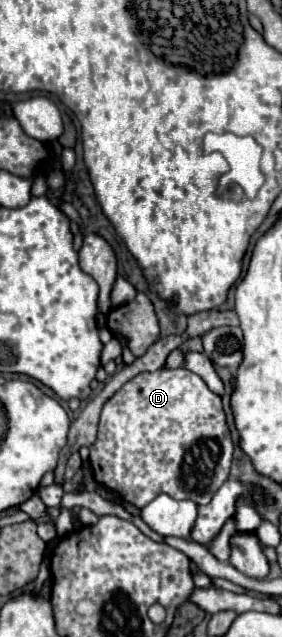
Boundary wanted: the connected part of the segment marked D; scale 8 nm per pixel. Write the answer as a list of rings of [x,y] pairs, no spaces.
[[[178,368],[178,370],[156,370],[156,372],[142,372],[136,378],[132,378],[130,382],[126,382],[126,386],[122,386],[102,408],[100,414],[100,424],[98,424],[98,438],[96,442],[90,446],[90,466],[92,466],[92,476],[94,480],[104,486],[108,492],[120,496],[122,500],[134,504],[134,506],[146,506],[148,502],[152,502],[158,494],[168,494],[176,500],[192,500],[198,506],[206,506],[212,500],[212,494],[216,494],[216,490],[224,484],[224,480],[228,478],[230,472],[230,464],[232,464],[232,440],[230,440],[230,432],[226,428],[226,414],[222,410],[222,400],[218,394],[210,392],[210,388],[204,384],[204,380],[200,376],[196,376],[190,370]]]

